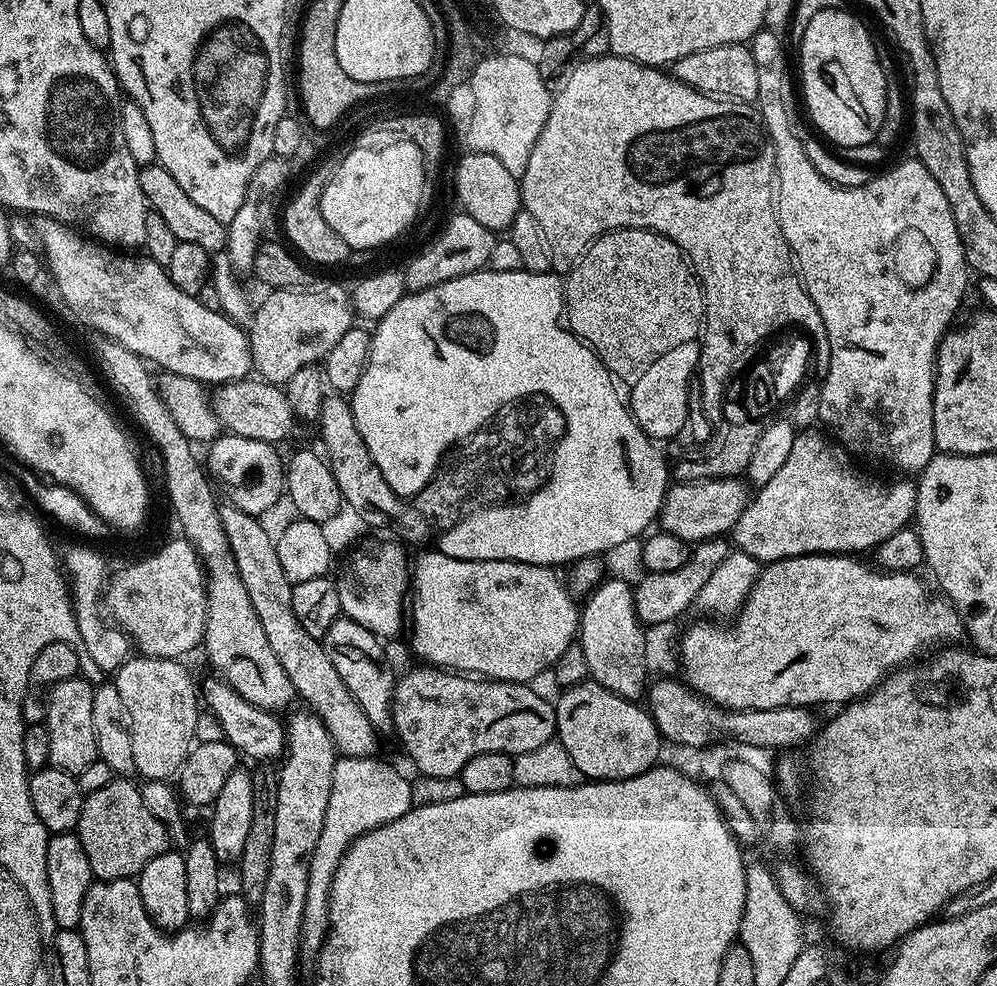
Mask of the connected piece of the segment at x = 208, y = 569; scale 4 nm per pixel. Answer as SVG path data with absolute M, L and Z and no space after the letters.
M104 342L97 350L96 356L100 359L99 371L107 387L112 392L116 391L117 398L128 407L129 414L144 427L145 434L149 436L148 440L156 445L165 459L163 487L168 487L168 500L174 510L172 512L180 520L179 531L183 539L192 541L206 573L208 613L202 652L208 655L208 660L216 671L213 673L219 679L225 680L238 694L242 694L242 698L246 698L246 702L254 706L277 714L283 713L283 708L291 709L292 700L297 699L296 690L279 664L258 614L255 613L246 586L239 577L234 554L231 552L230 542L227 541L222 518L219 516L217 493L205 465L201 461L200 465L192 453L193 441L187 440L182 430L178 430L178 422L174 422L170 410L166 410L164 399L156 388L153 369L141 356L126 350L126 346L111 342Z

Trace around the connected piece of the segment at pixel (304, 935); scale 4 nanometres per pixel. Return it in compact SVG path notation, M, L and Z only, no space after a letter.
M341 755L334 766L330 802L326 806L326 822L322 822L322 834L318 834L318 846L314 846L314 858L310 858L310 882L306 886L306 910L302 914L300 931L301 969L315 969L324 939L328 937L328 895L334 882L334 874L340 859L352 843L383 824L402 818L414 807L412 780L404 777L396 768L383 764L379 758L348 757Z

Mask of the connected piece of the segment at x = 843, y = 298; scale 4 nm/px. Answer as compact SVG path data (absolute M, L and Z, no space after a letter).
M761 30L752 37L750 41L750 47L754 54L754 66L758 66L758 94L756 100L758 101L758 111L764 118L764 127L768 130L768 139L772 141L772 144L776 147L776 175L774 177L774 203L776 205L776 217L780 223L780 229L782 234L786 238L786 242L790 246L792 251L792 259L799 271L800 279L804 281L804 289L810 294L810 298L814 302L814 306L822 314L822 322L826 322L826 334L830 338L830 366L827 372L823 373L822 383L820 384L820 418L819 423L823 425L825 429L839 443L843 444L845 448L852 450L860 448L860 452L864 456L869 456L872 460L885 460L888 464L893 464L894 467L900 471L900 474L908 474L904 472L912 472L912 474L919 474L927 464L932 460L932 457L937 455L938 449L934 442L934 418L932 417L932 394L934 392L934 382L936 381L936 348L940 345L940 340L944 336L945 332L949 331L953 327L954 321L952 319L956 316L956 311L960 308L960 303L964 300L964 291L968 288L968 276L970 277L970 269L968 264L964 261L964 247L962 242L958 238L958 226L954 222L954 214L950 214L950 202L946 202L946 194L942 194L942 186L938 186L938 182L934 182L934 174L930 174L930 170L926 170L926 166L922 166L922 162L915 158L909 158L904 160L901 164L893 166L889 172L884 172L881 176L876 176L873 180L868 180L865 184L856 184L853 188L835 188L822 173L816 169L814 161L808 157L808 152L804 149L802 141L796 137L796 132L792 129L792 124L788 121L788 116L784 113L784 99L788 96L788 56L784 53L784 44L775 36L774 33L768 32L769 30Z

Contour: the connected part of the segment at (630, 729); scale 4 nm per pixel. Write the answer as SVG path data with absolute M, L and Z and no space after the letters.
M591 678L559 694L554 700L555 739L566 746L566 754L570 754L574 766L589 781L625 780L648 771L657 763L662 737L647 707L606 690L606 686Z

